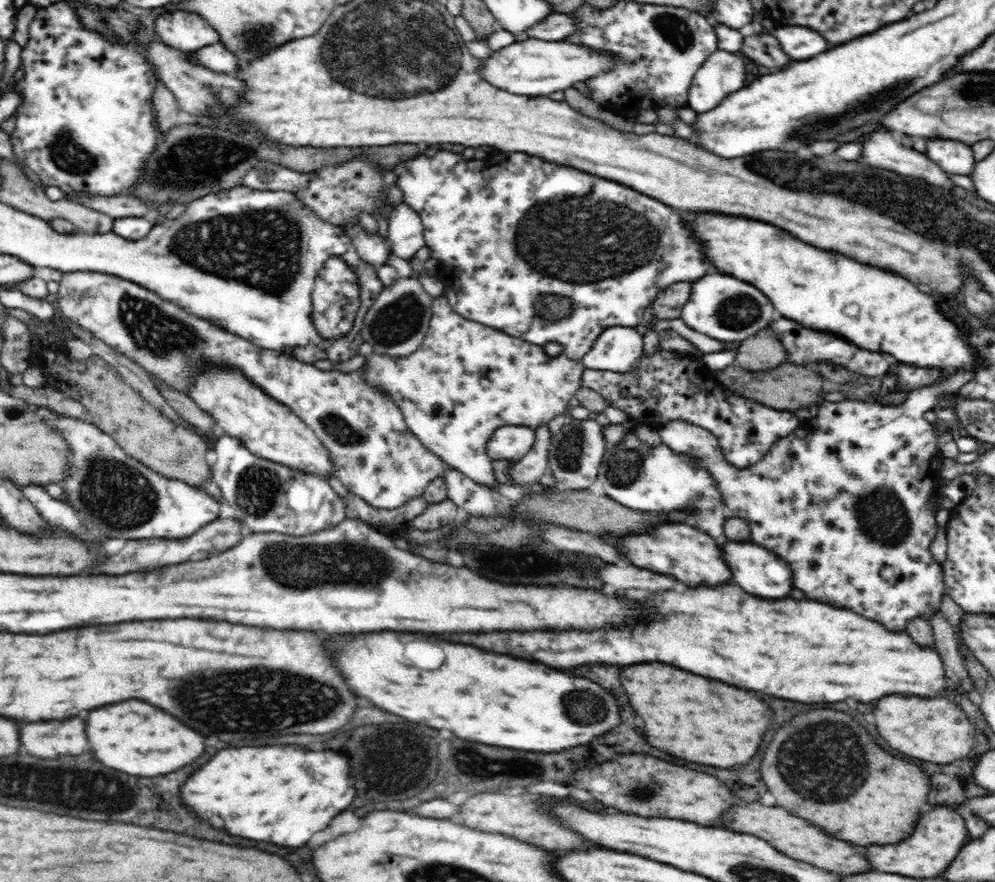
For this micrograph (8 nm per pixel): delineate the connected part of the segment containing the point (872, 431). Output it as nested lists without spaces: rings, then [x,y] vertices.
[[[962,367],[960,371],[954,371],[954,374],[950,374],[941,383],[914,389],[901,405],[887,405],[881,402],[850,399],[840,402],[824,400],[818,406],[817,414],[814,418],[809,419],[806,424],[802,423],[798,426],[791,436],[789,435],[776,441],[762,460],[750,465],[748,468],[738,468],[731,465],[725,459],[716,436],[701,426],[693,425],[682,419],[676,419],[660,426],[658,431],[662,442],[666,443],[668,448],[674,452],[696,458],[696,463],[708,470],[708,473],[716,479],[716,485],[718,485],[718,490],[728,508],[729,515],[742,518],[748,523],[751,530],[750,542],[763,546],[788,563],[789,569],[792,571],[793,586],[804,592],[806,600],[814,600],[835,606],[836,608],[851,610],[856,614],[864,616],[864,618],[880,622],[884,628],[888,628],[892,632],[900,632],[900,630],[906,630],[908,620],[914,620],[918,616],[930,621],[930,614],[940,610],[942,598],[944,598],[944,594],[947,592],[944,584],[943,565],[936,558],[932,557],[932,553],[930,553],[932,540],[934,540],[939,527],[936,525],[936,512],[933,512],[930,505],[928,505],[932,497],[935,496],[939,481],[941,480],[940,469],[944,456],[937,447],[935,428],[924,419],[924,412],[933,409],[936,400],[940,396],[946,394],[957,395],[959,388],[968,381],[973,380],[975,376],[976,371],[974,371],[974,367]]]

